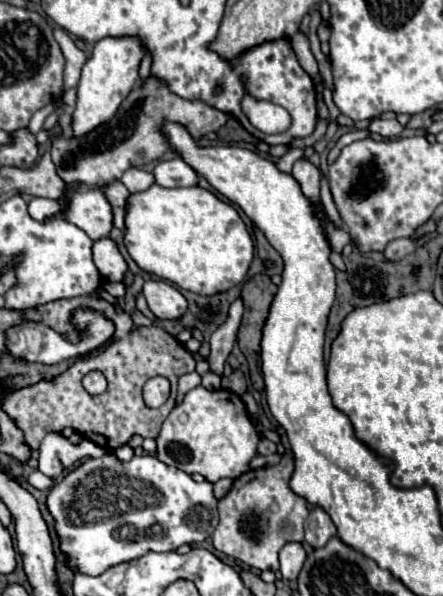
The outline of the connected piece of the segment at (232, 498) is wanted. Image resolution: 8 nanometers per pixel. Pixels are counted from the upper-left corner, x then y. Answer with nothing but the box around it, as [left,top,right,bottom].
[212,454,308,570]

